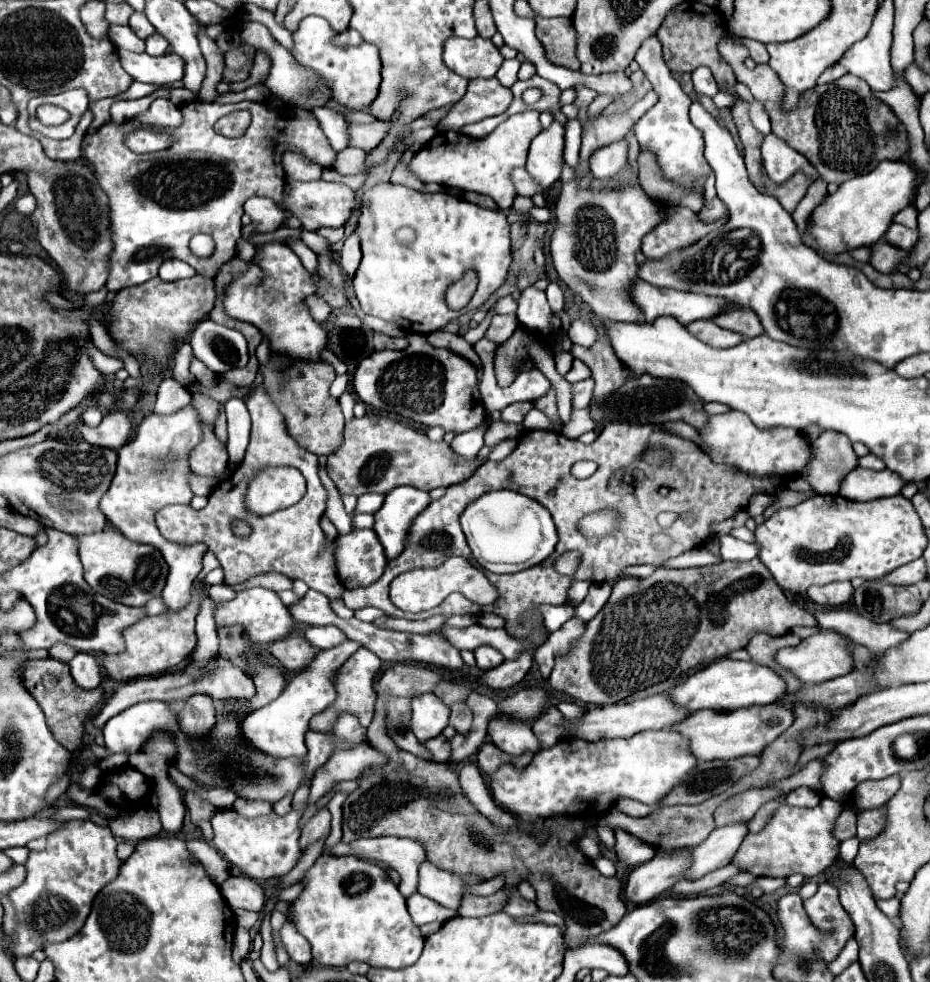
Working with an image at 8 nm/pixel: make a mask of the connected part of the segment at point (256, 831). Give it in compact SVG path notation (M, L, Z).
M217 809L211 825L213 825L213 843L217 847L217 851L235 867L239 867L247 877L251 879L279 879L283 875L287 875L297 861L301 859L303 851L299 847L299 835L301 835L301 827L299 821L303 817L303 811L299 809L291 809L291 813L287 815L277 815L275 811L271 811L265 817L257 817L257 819L247 819L247 817L239 817L237 811L233 809Z

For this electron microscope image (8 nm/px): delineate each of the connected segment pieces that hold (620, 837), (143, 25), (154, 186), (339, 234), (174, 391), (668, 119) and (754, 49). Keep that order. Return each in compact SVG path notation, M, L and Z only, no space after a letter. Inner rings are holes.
M623 829L615 831L615 851L617 851L617 859L629 867L629 865L641 865L647 863L649 859L655 857L655 849L651 845L645 845L643 841L637 841L637 837L625 833Z
M133 13L131 19L129 19L129 27L135 31L135 33L155 33L153 25L147 21L147 17L143 13Z
M191 101L181 107L183 123L179 125L179 141L175 145L175 155L135 155L123 145L123 137L127 131L131 131L135 125L141 125L137 119L129 119L123 123L109 121L103 127L99 127L99 133L87 135L85 143L81 145L81 159L87 161L87 165L93 169L93 175L97 177L97 183L101 189L105 189L109 197L109 221L111 221L111 241L113 251L109 255L109 277L105 283L107 291L119 291L123 287L145 283L153 277L157 277L157 269L165 259L181 259L189 263L197 275L203 277L215 277L219 267L229 261L235 255L235 243L241 237L241 215L243 215L243 203L253 197L273 197L273 201L283 201L283 155L291 149L299 149L309 159L315 159L323 167L331 167L335 159L335 151L329 143L329 139L323 135L319 123L313 115L299 121L292 119L291 115L284 108L273 107L268 102L241 101L231 105L221 103L201 103ZM247 109L251 111L253 119L249 129L243 137L227 139L223 135L217 135L213 125L219 117L229 115L229 111ZM195 233L207 233L215 241L215 253L211 257L195 257L189 249L189 239Z
M323 227L323 229L317 229L317 235L325 237L329 245L335 245L337 241L343 239L343 229L341 227L339 229L327 229L327 227Z
M165 377L157 389L157 401L153 413L157 415L177 413L177 409L183 409L183 405L187 403L191 403L191 395L187 393L187 389L173 377Z
M651 37L641 45L641 49L635 55L635 61L639 63L645 77L651 81L653 91L659 95L659 101L635 123L635 137L639 141L641 151L649 151L655 155L657 165L661 167L661 173L667 181L673 181L685 191L703 193L705 181L711 173L709 163L703 157L703 135L693 123L689 121L689 97L683 93L679 83L673 79L667 63L661 57L661 43L657 37Z
M737 37L733 41L739 43L739 45L743 45L743 47L747 47L749 55L753 57L755 63L767 63L769 61L769 53L767 53L767 49L765 49L763 43L757 43L753 39L737 39Z

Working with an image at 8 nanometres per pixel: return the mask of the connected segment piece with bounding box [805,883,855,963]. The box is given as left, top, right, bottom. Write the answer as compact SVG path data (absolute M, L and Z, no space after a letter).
M821 883L821 885L819 885L819 891L817 891L811 899L805 901L805 911L807 911L811 923L813 923L817 929L829 931L829 937L825 937L825 939L821 941L819 951L821 951L823 961L827 961L827 963L833 961L833 959L841 953L841 949L845 947L845 943L855 935L853 921L851 921L851 917L847 915L847 911L843 909L843 905L839 903L839 893L837 893L837 889L835 889L831 883Z

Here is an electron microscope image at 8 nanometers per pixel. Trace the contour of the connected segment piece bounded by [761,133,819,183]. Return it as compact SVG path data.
M769 133L765 137L765 141L761 145L761 155L763 155L765 171L767 171L769 179L775 183L787 181L797 169L801 169L809 177L815 177L815 179L819 177L817 171L809 165L809 161L801 153L791 149L785 141L775 137L773 133Z

